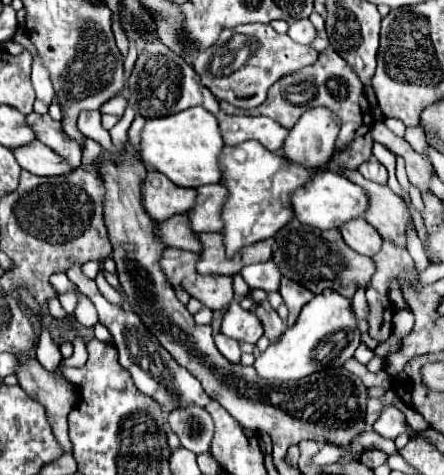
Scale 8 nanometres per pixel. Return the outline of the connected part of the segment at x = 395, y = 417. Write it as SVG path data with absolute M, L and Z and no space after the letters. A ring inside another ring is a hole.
M384 406L384 410L380 412L380 418L376 420L376 424L372 426L378 434L382 434L384 438L396 438L398 434L402 432L410 432L410 436L416 436L418 432L406 428L406 422L404 422L404 414L396 408L396 406Z

